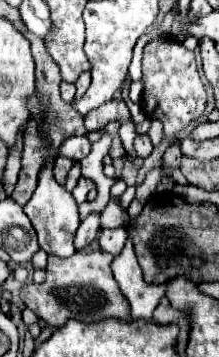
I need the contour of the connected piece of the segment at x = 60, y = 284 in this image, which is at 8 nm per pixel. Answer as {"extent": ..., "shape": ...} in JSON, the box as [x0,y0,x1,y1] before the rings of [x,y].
{"extent":[19,250,129,326],"shape":[[[97,250],[97,252],[91,252],[91,254],[81,254],[81,252],[75,252],[73,256],[69,258],[55,258],[55,256],[49,256],[47,260],[47,280],[43,284],[25,284],[21,290],[19,290],[19,298],[21,302],[33,310],[39,318],[47,320],[47,324],[51,326],[63,326],[69,318],[77,318],[77,320],[105,320],[105,318],[121,318],[121,320],[129,320],[129,302],[125,300],[125,296],[121,298],[121,292],[119,292],[119,286],[111,274],[111,264],[113,256],[103,252],[103,250]]]}

